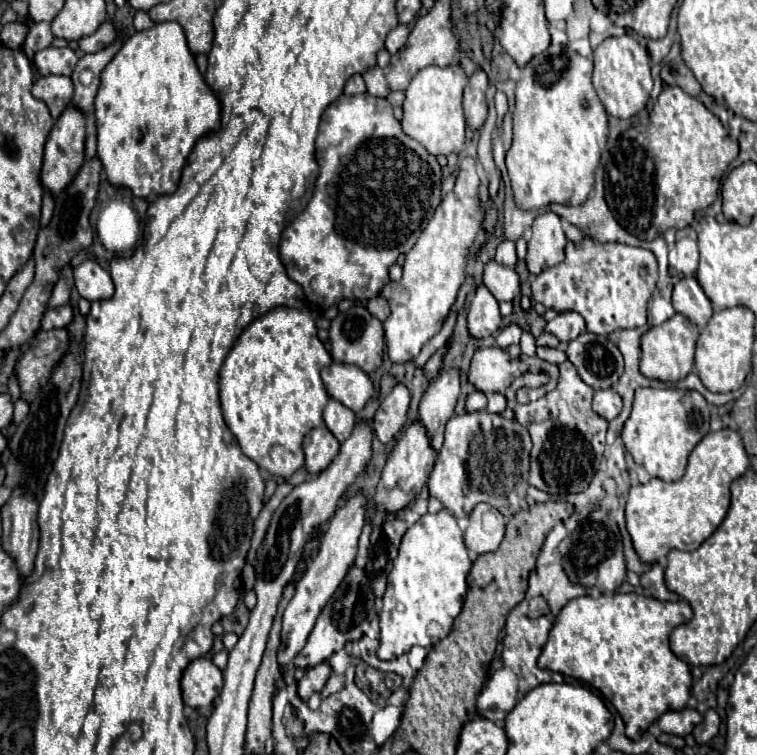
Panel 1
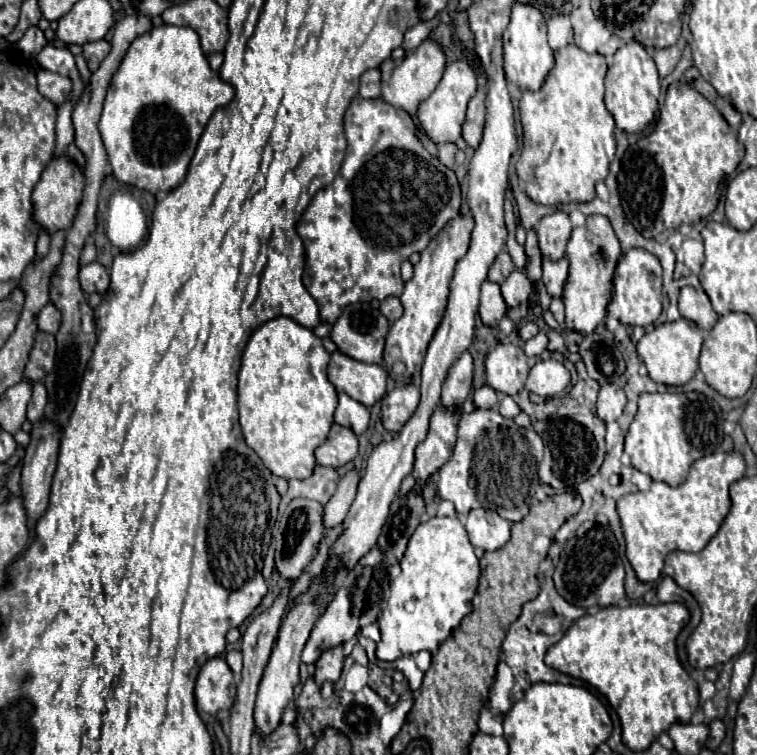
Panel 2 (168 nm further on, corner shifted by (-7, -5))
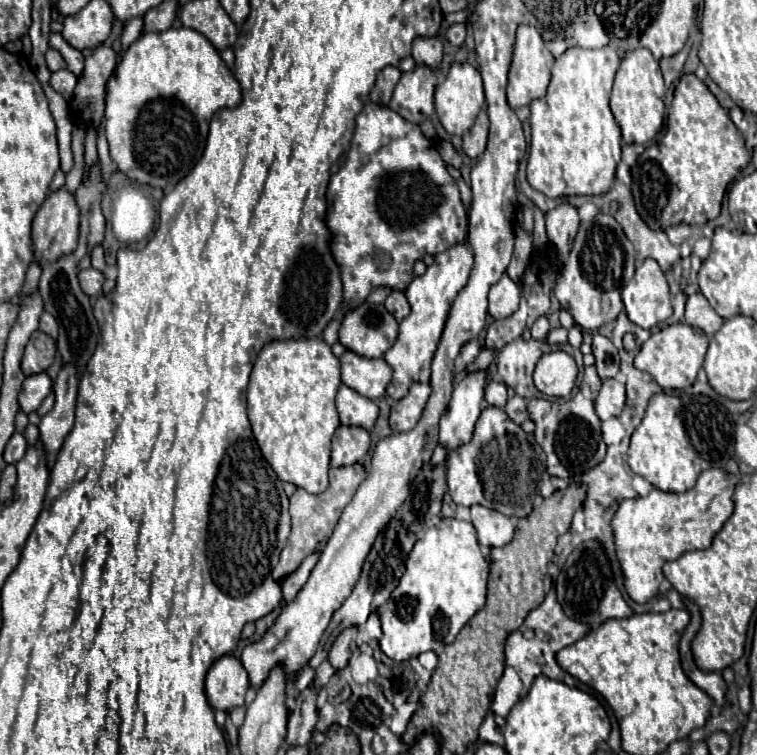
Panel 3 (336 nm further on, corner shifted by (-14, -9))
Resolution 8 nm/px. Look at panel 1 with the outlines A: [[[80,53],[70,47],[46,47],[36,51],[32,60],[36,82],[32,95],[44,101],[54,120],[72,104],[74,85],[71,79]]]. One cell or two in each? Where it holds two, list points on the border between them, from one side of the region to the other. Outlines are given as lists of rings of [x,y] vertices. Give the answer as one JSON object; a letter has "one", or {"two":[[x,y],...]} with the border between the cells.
{"A":{"two":[[37,76],[59,74],[70,77]]}}

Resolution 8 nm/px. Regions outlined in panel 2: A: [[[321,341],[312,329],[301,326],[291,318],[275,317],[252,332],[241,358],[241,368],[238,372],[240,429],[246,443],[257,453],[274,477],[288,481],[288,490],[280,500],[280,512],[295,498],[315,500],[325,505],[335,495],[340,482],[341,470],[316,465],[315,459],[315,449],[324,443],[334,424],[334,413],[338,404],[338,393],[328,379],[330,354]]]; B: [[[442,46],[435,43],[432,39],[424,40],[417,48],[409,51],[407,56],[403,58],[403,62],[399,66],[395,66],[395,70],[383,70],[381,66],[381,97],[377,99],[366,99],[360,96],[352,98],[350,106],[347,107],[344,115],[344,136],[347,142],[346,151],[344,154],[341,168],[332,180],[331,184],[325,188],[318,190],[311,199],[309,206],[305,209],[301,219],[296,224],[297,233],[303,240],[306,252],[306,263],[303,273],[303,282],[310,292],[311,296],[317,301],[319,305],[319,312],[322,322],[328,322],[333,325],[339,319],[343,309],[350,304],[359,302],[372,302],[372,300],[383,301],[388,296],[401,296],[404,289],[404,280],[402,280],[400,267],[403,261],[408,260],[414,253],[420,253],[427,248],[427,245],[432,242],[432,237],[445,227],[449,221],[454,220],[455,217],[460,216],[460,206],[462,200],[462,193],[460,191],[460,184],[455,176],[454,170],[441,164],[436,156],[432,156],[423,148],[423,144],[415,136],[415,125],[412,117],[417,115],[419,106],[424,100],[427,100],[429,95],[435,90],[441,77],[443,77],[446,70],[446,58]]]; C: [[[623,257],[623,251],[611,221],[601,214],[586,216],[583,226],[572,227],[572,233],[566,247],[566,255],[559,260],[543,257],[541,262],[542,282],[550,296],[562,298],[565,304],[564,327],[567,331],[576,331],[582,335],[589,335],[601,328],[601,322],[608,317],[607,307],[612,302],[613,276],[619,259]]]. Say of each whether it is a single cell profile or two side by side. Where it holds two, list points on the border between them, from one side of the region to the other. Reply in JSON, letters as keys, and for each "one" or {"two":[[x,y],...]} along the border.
{"A":{"two":[[315,464],[309,476],[304,479],[293,478],[288,481]]},"B":{"two":[[380,98],[401,108],[411,117]]},"C":{"two":[[565,256],[568,262],[568,274],[562,286],[560,297]]}}

